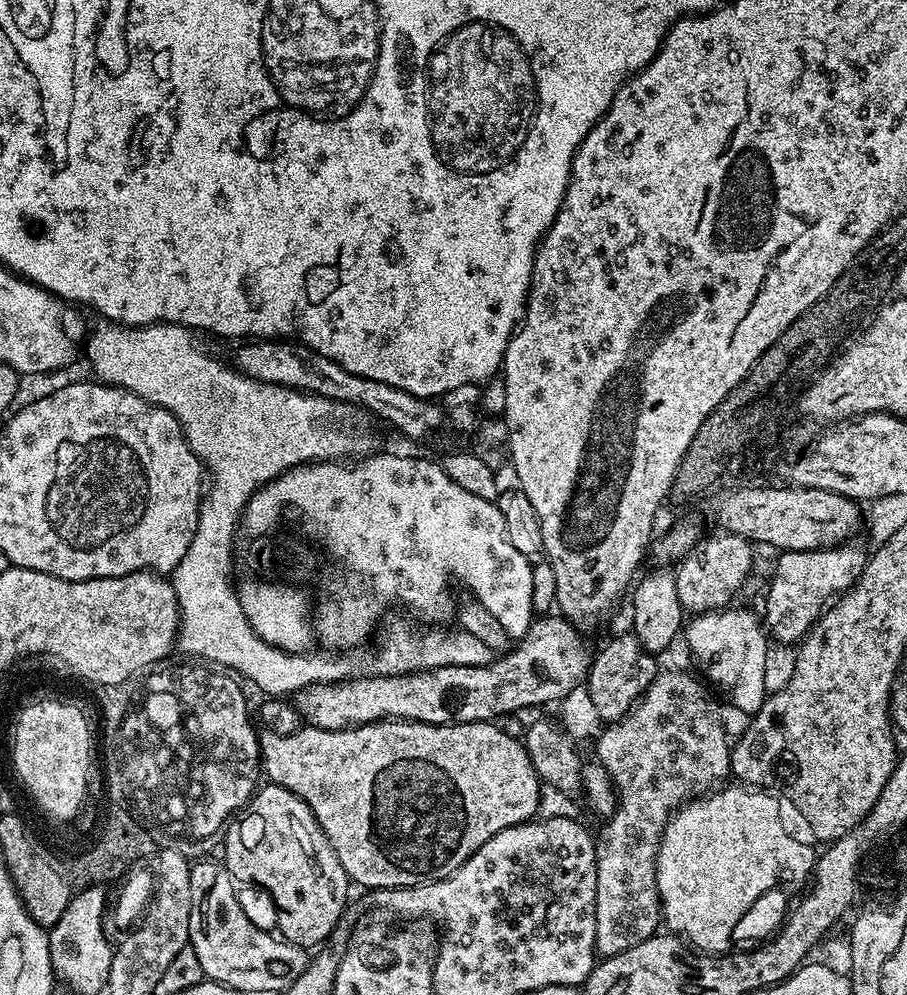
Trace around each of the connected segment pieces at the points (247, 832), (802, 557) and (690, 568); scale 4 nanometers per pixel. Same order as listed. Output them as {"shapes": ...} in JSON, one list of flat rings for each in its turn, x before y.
{"shapes":[[[271,782,265,785,265,788,264,785,257,787,252,793,252,799,239,809,238,815,227,825,222,836,226,846,223,865,228,869,233,881,245,880,248,884,265,888,280,911,279,935,290,944,312,950,320,946,315,944,322,943,335,930,336,923,344,912,344,903,348,900,350,881,342,862,338,862,338,854,334,854,326,834,318,826,310,806,306,806,302,798,282,786]],[[845,542,815,552,780,552,777,555,762,613,763,626,773,641,790,646,803,640,825,608,856,583,869,558,863,546,856,543]],[[731,534,705,535,700,543,687,552,675,569,678,602,685,613,719,612,733,603,736,591,752,568,753,545,745,536]]]}

